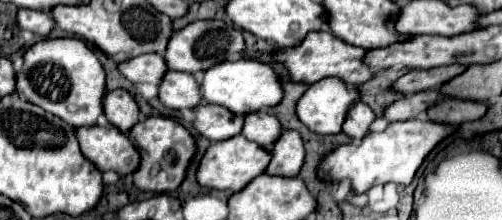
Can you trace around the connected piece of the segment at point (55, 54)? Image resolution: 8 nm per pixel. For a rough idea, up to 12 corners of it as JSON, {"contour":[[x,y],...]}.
{"contour":[[83,40],[25,52],[17,92],[75,128],[103,114],[105,70]]}

